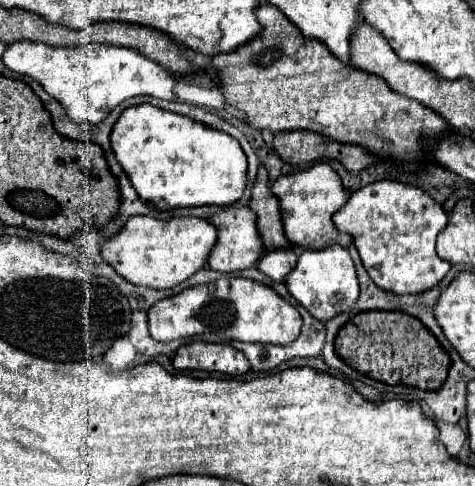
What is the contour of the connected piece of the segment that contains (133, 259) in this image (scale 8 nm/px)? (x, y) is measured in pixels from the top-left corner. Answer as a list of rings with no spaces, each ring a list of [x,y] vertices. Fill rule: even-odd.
[[[130,216],[114,236],[100,242],[100,254],[102,260],[128,282],[164,290],[178,286],[204,268],[214,242],[216,228],[204,218],[174,216],[170,220],[158,220],[150,216]]]

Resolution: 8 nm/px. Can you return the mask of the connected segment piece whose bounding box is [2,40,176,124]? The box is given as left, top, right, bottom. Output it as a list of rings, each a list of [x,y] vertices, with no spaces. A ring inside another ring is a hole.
[[[14,42],[4,54],[2,62],[18,72],[34,78],[42,84],[42,88],[56,98],[70,120],[98,124],[106,118],[110,110],[114,110],[120,102],[132,96],[154,96],[162,100],[174,100],[174,76],[158,66],[158,62],[146,58],[138,50],[120,48],[110,44],[86,44],[82,48],[54,48],[42,42]]]

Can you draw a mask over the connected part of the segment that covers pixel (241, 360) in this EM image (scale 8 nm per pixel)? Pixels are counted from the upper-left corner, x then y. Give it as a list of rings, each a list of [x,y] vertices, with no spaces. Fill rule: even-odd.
[[[200,340],[182,344],[176,350],[172,366],[176,370],[208,370],[230,376],[242,376],[250,370],[248,358],[230,344],[210,344]]]

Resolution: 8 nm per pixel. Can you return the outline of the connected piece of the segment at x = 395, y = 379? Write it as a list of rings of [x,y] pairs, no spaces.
[[[358,312],[338,330],[334,350],[348,366],[384,384],[406,384],[420,390],[438,390],[450,370],[450,358],[434,334],[418,318],[402,312]]]

